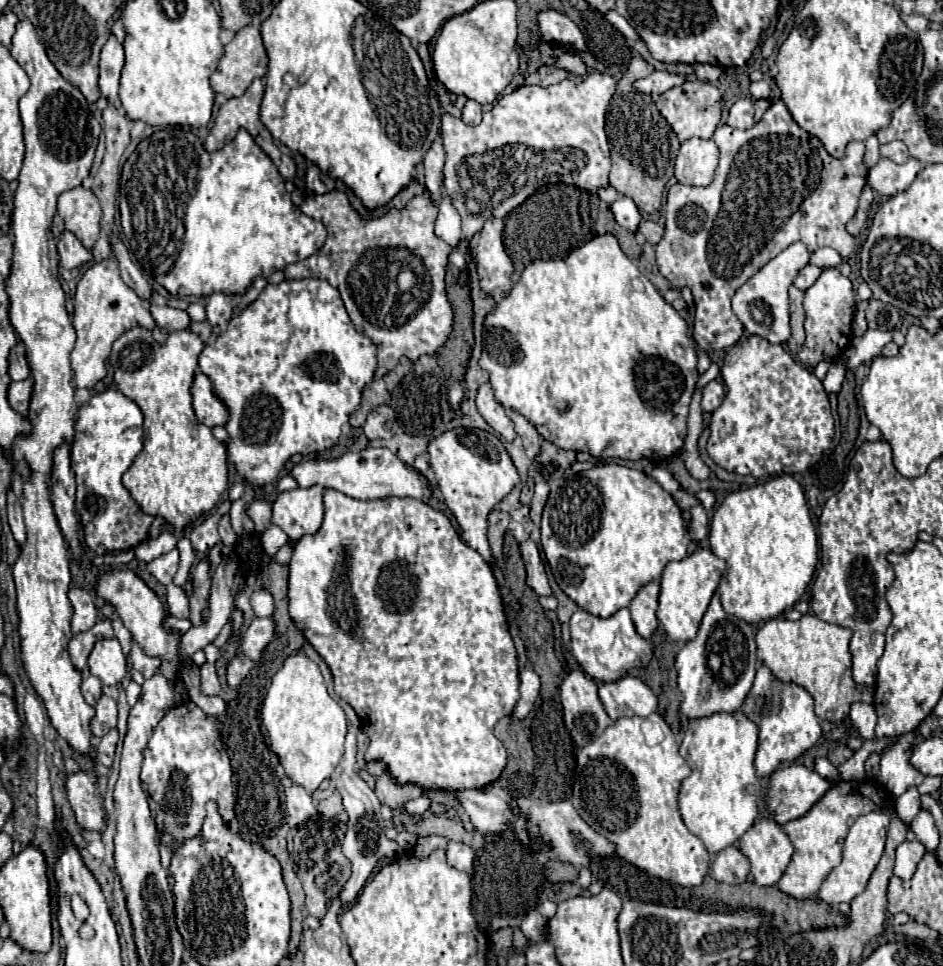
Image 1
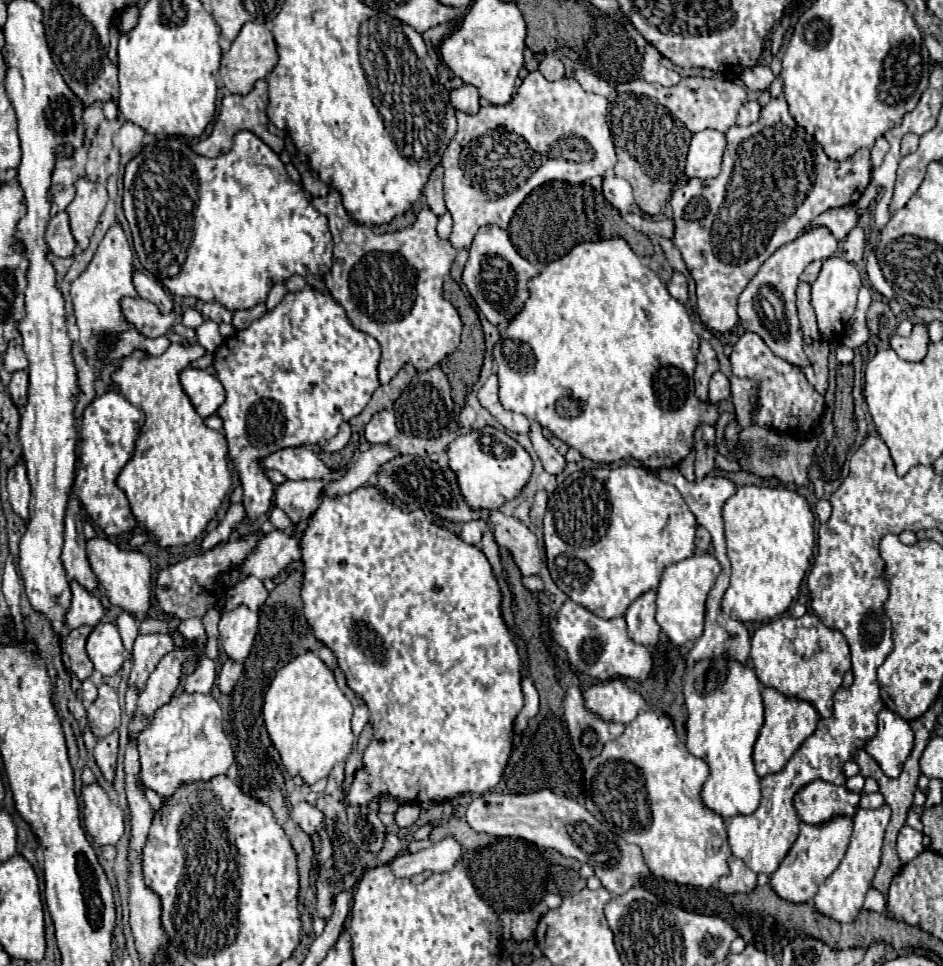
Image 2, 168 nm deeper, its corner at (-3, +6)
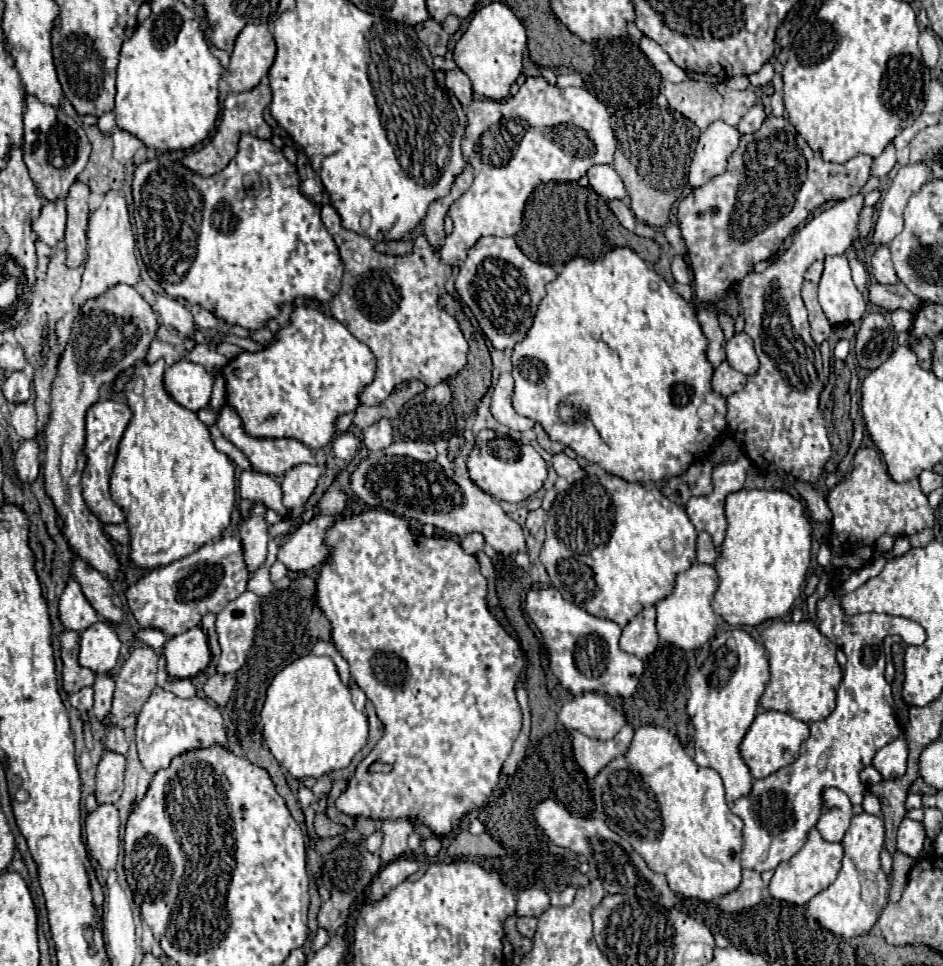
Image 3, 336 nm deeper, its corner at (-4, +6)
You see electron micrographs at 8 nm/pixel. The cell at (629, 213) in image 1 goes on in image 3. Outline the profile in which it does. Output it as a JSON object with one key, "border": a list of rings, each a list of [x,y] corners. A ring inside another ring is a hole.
{"border":[[[608,164],[604,166],[594,166],[588,170],[588,180],[590,186],[606,200],[624,200],[628,196],[626,186],[622,182],[622,178],[616,174],[616,170]]]}

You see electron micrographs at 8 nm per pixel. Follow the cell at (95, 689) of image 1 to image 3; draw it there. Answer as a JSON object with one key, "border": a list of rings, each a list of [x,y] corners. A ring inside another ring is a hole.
{"border":[[[82,688],[80,692],[70,696],[70,704],[74,708],[78,708],[80,712],[88,712],[92,708],[92,702],[94,702],[94,690],[92,688]]]}

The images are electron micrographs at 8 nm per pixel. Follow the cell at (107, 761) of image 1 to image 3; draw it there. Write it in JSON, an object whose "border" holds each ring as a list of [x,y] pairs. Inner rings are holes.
{"border":[[[104,750],[100,762],[98,762],[98,774],[96,774],[96,800],[102,802],[118,802],[122,794],[122,780],[124,780],[124,756],[118,756],[118,752]]]}

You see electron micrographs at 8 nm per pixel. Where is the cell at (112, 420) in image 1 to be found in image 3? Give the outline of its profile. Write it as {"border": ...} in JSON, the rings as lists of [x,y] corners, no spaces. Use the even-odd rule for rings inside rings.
{"border":[[[106,400],[106,402],[96,402],[88,412],[86,412],[86,468],[82,472],[82,496],[84,502],[88,504],[88,508],[92,510],[92,514],[96,514],[104,524],[124,524],[126,516],[124,512],[118,508],[118,504],[114,504],[112,496],[110,496],[110,488],[108,488],[108,480],[110,480],[110,472],[116,460],[116,452],[118,452],[118,442],[128,426],[132,418],[132,410],[128,408],[128,404],[120,404],[114,400]]]}

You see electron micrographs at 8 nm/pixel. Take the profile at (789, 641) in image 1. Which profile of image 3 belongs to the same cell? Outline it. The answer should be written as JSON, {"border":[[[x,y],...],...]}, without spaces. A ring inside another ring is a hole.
{"border":[[[774,620],[760,632],[760,642],[768,654],[770,664],[770,680],[760,698],[760,706],[788,712],[802,722],[824,720],[836,706],[836,690],[842,682],[842,668],[836,660],[836,646],[808,620],[798,624]]]}

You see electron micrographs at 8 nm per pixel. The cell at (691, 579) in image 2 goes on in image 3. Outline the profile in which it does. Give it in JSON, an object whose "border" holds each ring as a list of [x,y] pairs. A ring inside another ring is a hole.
{"border":[[[694,562],[686,572],[678,574],[672,592],[656,604],[658,610],[656,628],[660,638],[682,650],[694,650],[706,644],[714,636],[714,628],[716,628],[714,612],[710,606],[716,588],[718,588],[718,574],[716,568],[710,564]]]}

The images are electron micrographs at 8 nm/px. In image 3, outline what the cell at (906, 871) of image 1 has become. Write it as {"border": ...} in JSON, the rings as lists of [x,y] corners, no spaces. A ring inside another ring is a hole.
{"border":[[[904,818],[900,828],[898,828],[898,836],[896,836],[896,846],[902,854],[908,854],[910,858],[918,860],[920,852],[922,852],[922,844],[924,844],[924,826],[922,822],[914,822],[910,818]]]}

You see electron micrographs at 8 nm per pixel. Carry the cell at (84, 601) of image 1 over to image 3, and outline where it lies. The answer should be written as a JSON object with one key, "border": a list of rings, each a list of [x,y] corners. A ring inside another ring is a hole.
{"border":[[[70,578],[62,596],[60,596],[60,620],[68,630],[84,632],[90,624],[98,622],[98,614],[92,604],[82,594],[80,584]]]}

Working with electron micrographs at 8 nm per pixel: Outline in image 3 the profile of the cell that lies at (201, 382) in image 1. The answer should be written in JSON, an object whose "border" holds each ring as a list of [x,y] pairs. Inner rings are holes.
{"border":[[[182,360],[170,366],[164,374],[164,384],[172,398],[192,412],[210,406],[214,380],[200,364]]]}

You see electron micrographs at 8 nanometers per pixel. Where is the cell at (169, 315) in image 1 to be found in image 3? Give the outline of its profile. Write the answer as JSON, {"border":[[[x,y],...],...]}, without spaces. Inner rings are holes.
{"border":[[[118,284],[116,288],[108,290],[104,296],[100,296],[98,300],[88,300],[82,308],[80,314],[74,320],[72,326],[72,334],[70,340],[62,352],[62,360],[58,364],[58,378],[54,380],[54,388],[52,388],[52,418],[46,426],[46,450],[44,450],[44,486],[46,486],[46,494],[54,500],[54,506],[58,508],[58,512],[62,514],[66,528],[64,534],[70,542],[70,546],[74,548],[74,552],[86,560],[94,570],[102,572],[108,580],[122,580],[124,578],[124,570],[120,566],[118,554],[110,542],[110,538],[104,534],[100,520],[88,510],[84,498],[82,498],[82,488],[80,488],[80,476],[86,464],[86,454],[84,454],[84,416],[86,410],[98,400],[98,390],[104,382],[112,382],[122,370],[130,368],[136,364],[136,360],[142,360],[152,344],[152,340],[156,338],[158,332],[158,318],[152,312],[150,304],[130,286],[126,284]]]}

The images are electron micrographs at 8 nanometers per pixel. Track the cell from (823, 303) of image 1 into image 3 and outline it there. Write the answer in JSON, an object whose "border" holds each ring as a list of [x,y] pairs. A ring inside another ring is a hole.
{"border":[[[828,256],[818,284],[818,300],[830,324],[858,322],[866,310],[864,296],[856,290],[846,256]]]}

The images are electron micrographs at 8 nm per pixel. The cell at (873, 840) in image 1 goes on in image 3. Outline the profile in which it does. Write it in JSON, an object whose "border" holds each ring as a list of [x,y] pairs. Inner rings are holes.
{"border":[[[860,812],[852,818],[850,828],[842,840],[844,858],[838,878],[820,894],[808,902],[808,916],[836,936],[854,938],[866,934],[878,920],[882,908],[888,902],[888,880],[880,868],[880,852],[884,846],[886,828],[884,818]]]}

